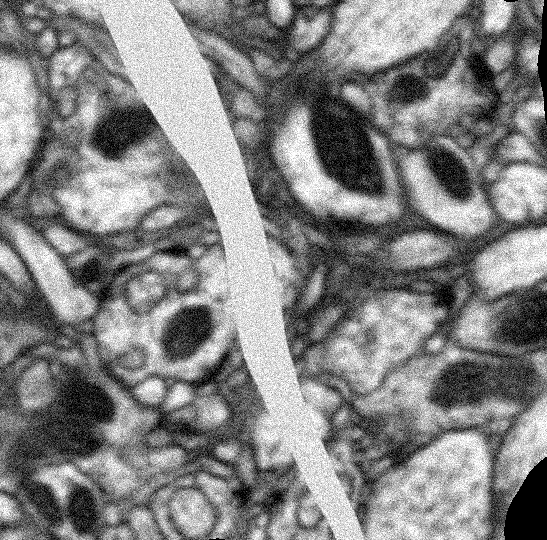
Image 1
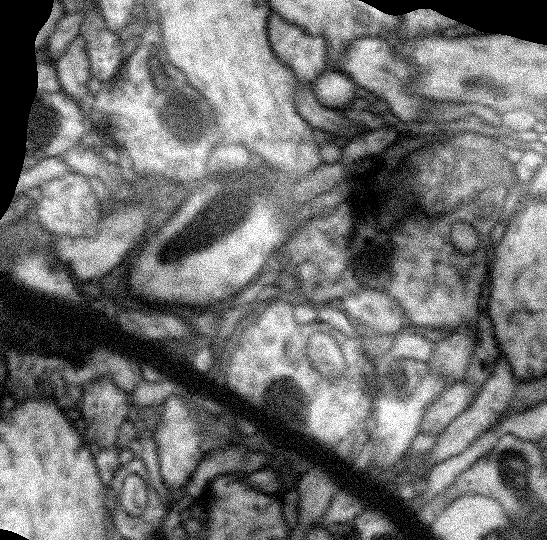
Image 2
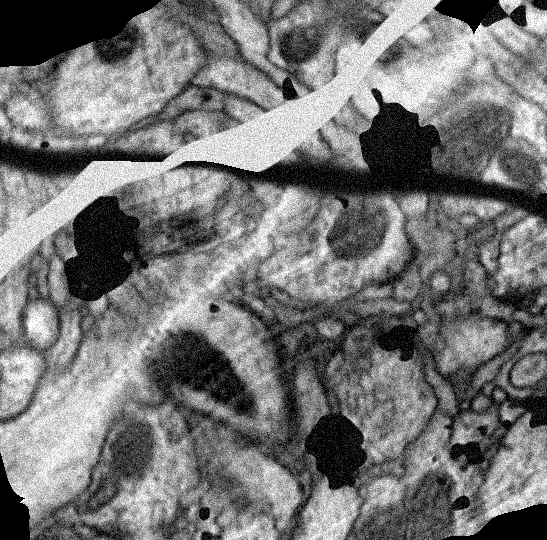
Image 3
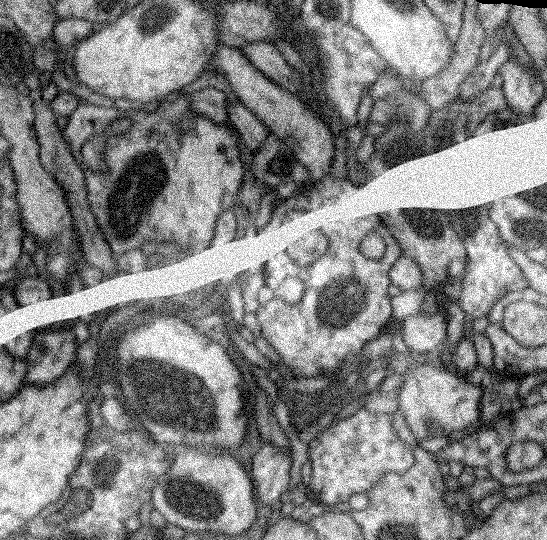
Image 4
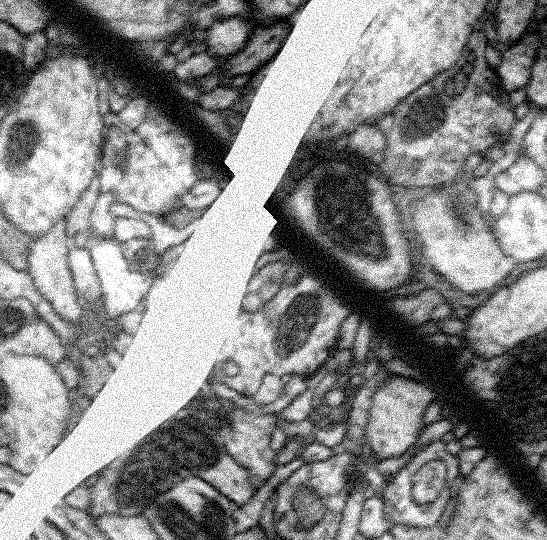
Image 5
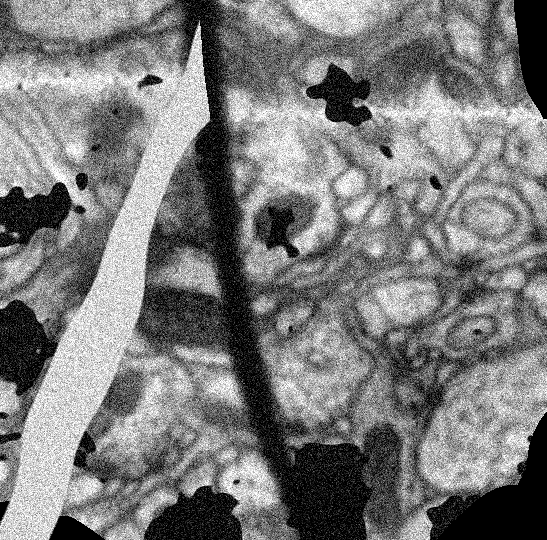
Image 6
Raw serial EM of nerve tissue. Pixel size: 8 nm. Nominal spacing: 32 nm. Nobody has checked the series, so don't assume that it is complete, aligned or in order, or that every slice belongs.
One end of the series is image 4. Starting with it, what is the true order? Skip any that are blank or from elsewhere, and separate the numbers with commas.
4, 1, 6, 5, 3, 2

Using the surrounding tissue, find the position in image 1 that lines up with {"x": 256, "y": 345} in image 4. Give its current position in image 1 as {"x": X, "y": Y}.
{"x": 285, "y": 228}

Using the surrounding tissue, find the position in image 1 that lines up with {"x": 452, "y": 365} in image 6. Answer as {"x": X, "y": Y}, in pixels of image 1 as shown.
{"x": 368, "y": 476}

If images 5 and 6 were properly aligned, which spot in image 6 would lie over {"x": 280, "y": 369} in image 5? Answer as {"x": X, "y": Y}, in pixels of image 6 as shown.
{"x": 329, "y": 196}

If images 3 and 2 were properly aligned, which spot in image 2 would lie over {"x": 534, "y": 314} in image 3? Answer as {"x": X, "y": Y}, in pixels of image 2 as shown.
{"x": 181, "y": 516}

